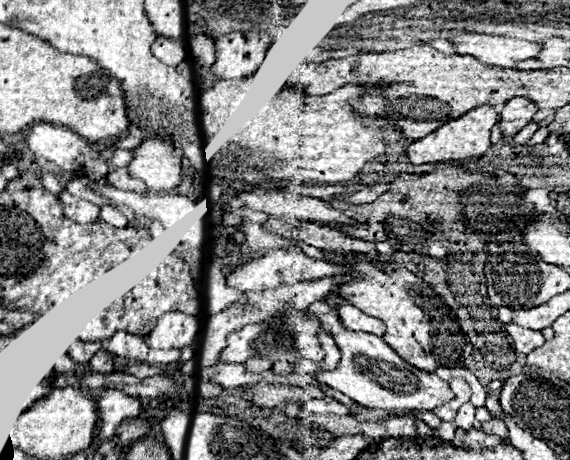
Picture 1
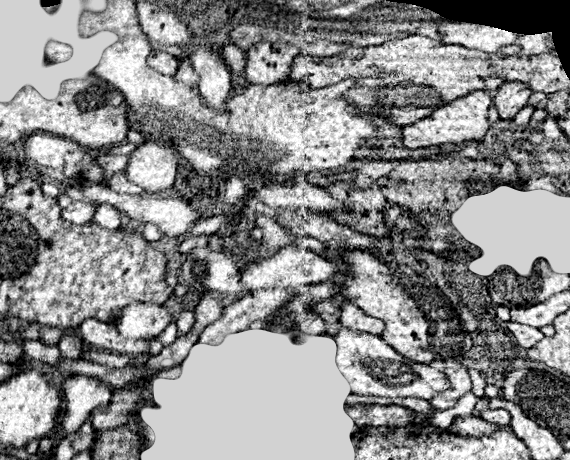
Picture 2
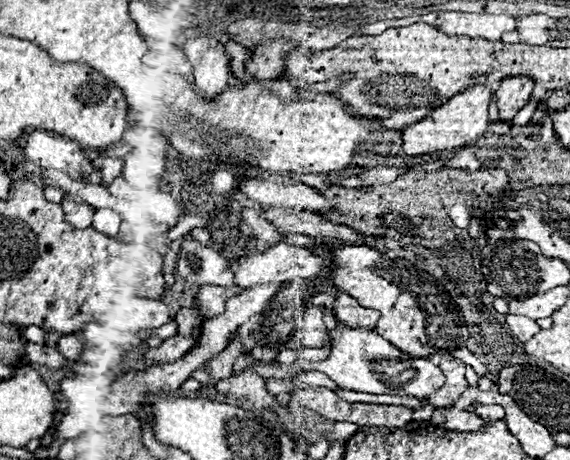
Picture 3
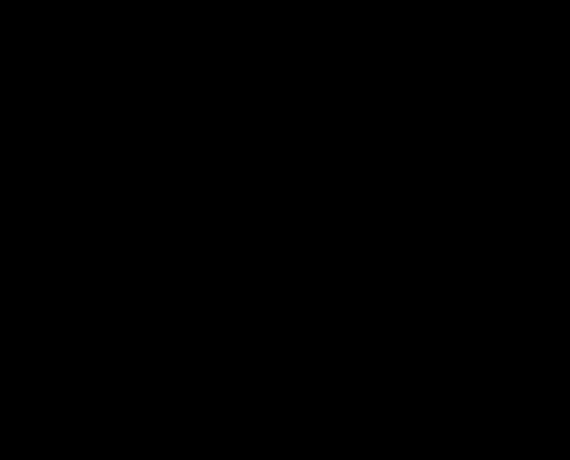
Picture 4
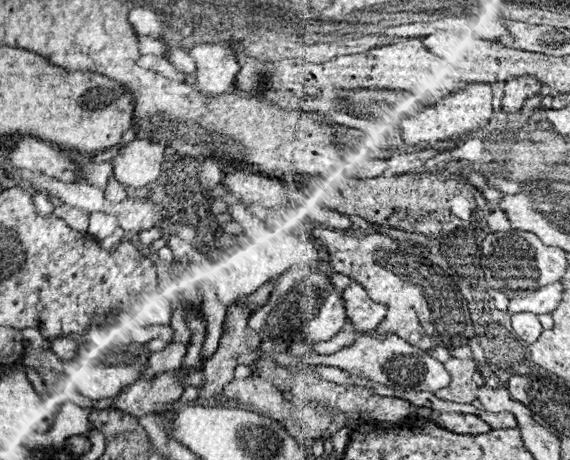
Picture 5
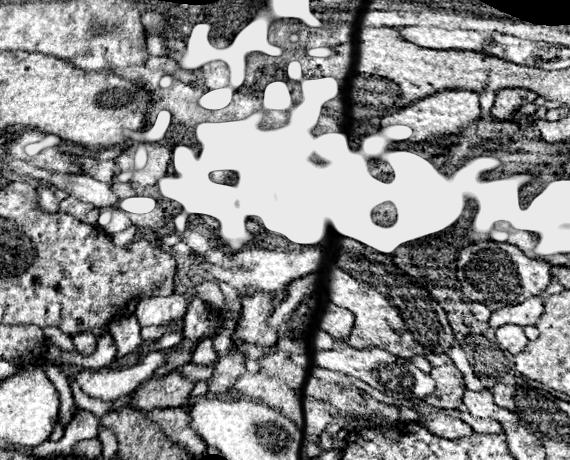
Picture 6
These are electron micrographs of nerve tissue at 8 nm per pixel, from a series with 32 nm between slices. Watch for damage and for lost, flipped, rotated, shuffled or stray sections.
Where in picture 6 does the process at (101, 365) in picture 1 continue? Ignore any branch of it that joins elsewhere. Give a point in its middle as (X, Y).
(86, 344)

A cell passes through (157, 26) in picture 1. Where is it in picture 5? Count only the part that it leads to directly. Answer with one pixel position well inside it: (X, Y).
(147, 24)

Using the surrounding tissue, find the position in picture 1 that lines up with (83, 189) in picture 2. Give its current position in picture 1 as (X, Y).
(84, 185)

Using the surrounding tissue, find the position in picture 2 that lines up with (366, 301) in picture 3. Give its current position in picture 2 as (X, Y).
(370, 310)

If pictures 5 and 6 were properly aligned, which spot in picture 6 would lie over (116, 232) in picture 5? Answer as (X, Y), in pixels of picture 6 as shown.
(128, 227)

